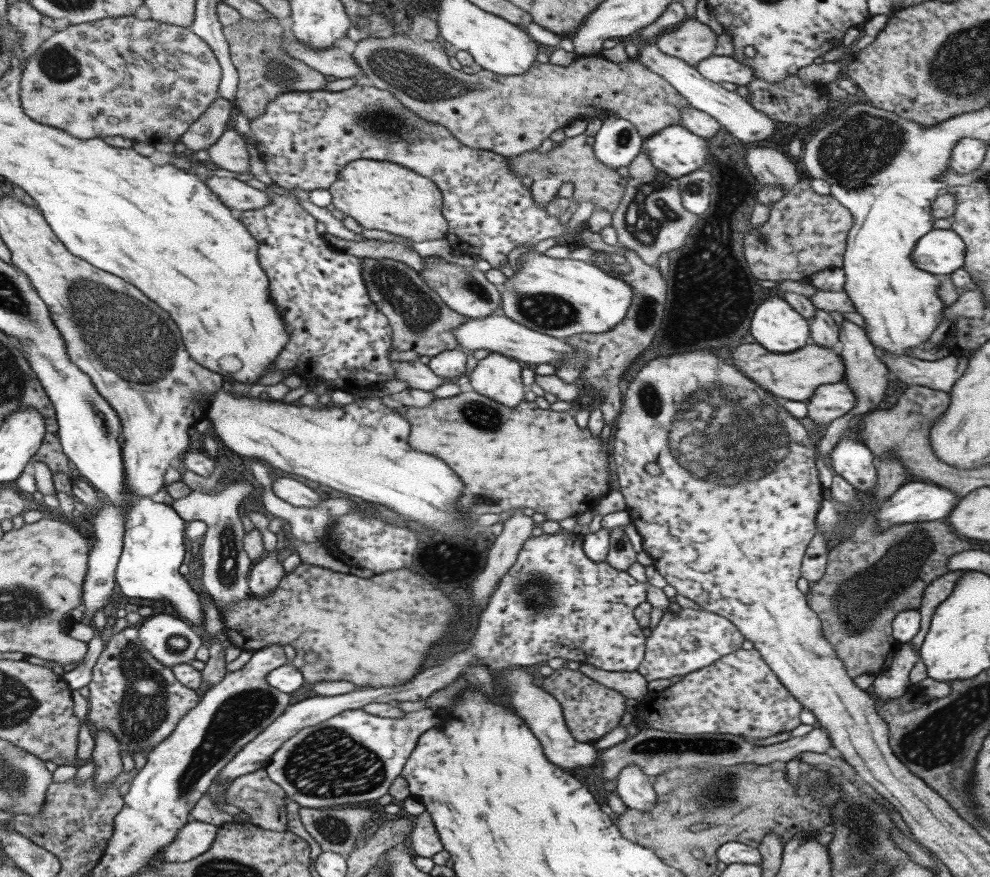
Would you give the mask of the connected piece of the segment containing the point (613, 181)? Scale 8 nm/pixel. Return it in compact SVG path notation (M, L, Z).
M581 133L573 137L564 137L561 142L553 144L552 148L545 153L533 149L512 157L506 157L508 168L511 173L515 170L515 175L530 177L533 182L547 179L547 176L556 177L561 183L569 182L573 187L573 201L577 207L582 202L590 202L593 211L605 211L613 214L623 196L624 187L619 184L621 176L616 170L605 167L602 162L595 158L593 149L585 143L587 135Z

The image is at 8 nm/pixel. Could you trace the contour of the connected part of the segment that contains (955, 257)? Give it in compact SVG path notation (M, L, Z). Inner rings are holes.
M931 229L919 238L910 253L915 268L947 277L964 263L963 242L949 229Z

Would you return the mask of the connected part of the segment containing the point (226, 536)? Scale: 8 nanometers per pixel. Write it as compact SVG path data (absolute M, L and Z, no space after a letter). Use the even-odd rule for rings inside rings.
M238 480L227 485L220 484L214 492L202 493L191 490L185 497L175 499L171 505L172 509L185 522L201 520L206 524L200 546L200 556L203 562L201 584L216 608L222 608L225 604L232 604L232 602L239 602L251 593L247 577L252 565L242 547L244 531L239 521L237 506L243 502L243 498L251 495L253 489L251 482Z

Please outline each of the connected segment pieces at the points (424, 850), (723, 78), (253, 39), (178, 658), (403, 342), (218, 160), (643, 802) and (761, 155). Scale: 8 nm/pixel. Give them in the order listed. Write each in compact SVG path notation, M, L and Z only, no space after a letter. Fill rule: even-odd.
M427 811L415 816L413 828L405 844L414 856L421 858L430 858L444 849Z
M711 55L700 60L696 71L711 82L731 82L735 85L747 85L755 76L752 68L737 62L733 57Z
M270 17L255 22L241 18L238 22L223 26L222 32L228 42L230 61L238 72L234 104L249 122L257 115L263 114L266 104L277 94L289 91L316 91L325 86L325 77L320 72L291 58L280 47L283 29L277 19Z
M163 613L145 618L138 628L138 637L147 653L167 668L190 663L201 646L201 638L188 622Z
M362 257L360 265L369 300L389 323L393 349L400 352L413 350L419 356L432 357L439 352L458 348L452 330L467 321L467 318L447 308L437 293L423 282L419 272L404 262L390 258Z
M234 129L224 130L206 151L209 160L216 164L218 169L235 173L240 181L252 178L249 174L245 141Z
M630 764L622 768L615 780L615 791L625 806L643 811L652 809L656 803L656 793L651 778L645 776L638 766Z
M747 147L745 164L759 184L789 190L799 181L793 162L781 151L770 147Z

